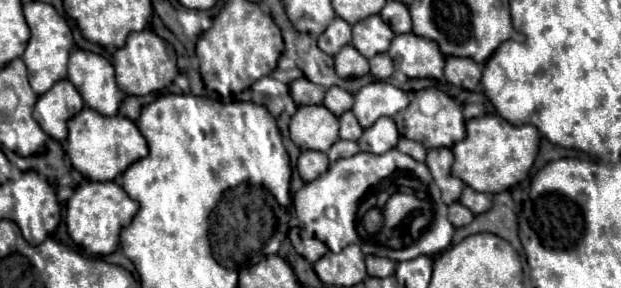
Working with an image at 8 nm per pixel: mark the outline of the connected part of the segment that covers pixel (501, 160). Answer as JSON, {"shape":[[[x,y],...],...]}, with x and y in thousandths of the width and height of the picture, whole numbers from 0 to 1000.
{"shape":[[[784,396],[775,410],[752,417],[752,472],[736,493],[726,521],[733,535],[729,597],[752,646],[768,667],[810,667],[823,646],[842,632],[862,563],[868,521],[868,458],[862,438],[826,438],[800,396]]]}

